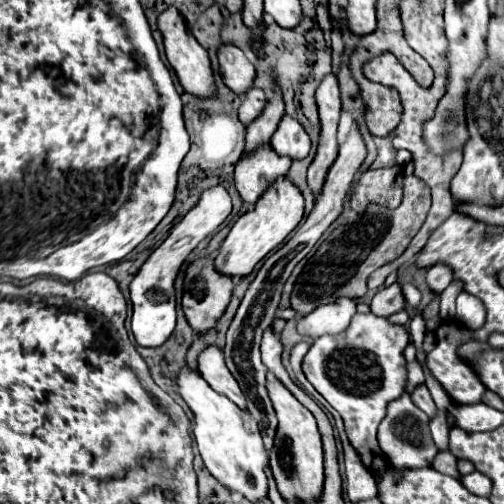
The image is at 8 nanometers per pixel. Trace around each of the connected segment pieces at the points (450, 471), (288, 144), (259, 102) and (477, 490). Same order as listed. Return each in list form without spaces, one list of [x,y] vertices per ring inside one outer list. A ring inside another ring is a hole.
[[[449,451],[439,453],[439,455],[435,457],[435,461],[433,461],[433,467],[435,467],[439,473],[443,473],[443,475],[451,475],[451,477],[455,477],[455,479],[461,477],[459,471],[457,471],[457,459],[455,459]]]
[[[283,115],[283,121],[279,121],[279,129],[271,137],[271,147],[279,155],[287,155],[291,159],[303,159],[311,149],[311,141],[305,129],[299,125],[299,121]]]
[[[251,87],[247,93],[241,95],[241,107],[239,107],[239,121],[243,125],[249,125],[261,111],[263,107],[267,105],[267,95],[257,89],[257,87]]]
[[[473,471],[473,473],[469,473],[469,475],[465,475],[463,479],[461,479],[461,483],[471,491],[471,493],[475,493],[475,495],[481,495],[481,497],[487,497],[489,493],[491,493],[491,481],[483,475],[483,473],[477,473],[477,471]]]

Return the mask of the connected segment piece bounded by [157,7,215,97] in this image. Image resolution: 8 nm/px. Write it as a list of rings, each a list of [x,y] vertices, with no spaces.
[[[169,7],[167,11],[163,11],[157,19],[157,27],[163,35],[163,43],[165,43],[165,53],[167,53],[167,61],[171,63],[173,71],[177,73],[183,89],[191,95],[197,97],[211,97],[215,93],[215,83],[213,83],[213,71],[211,71],[211,61],[207,51],[197,43],[197,39],[193,37],[193,33],[189,31],[185,19],[179,15],[179,11],[175,7]]]

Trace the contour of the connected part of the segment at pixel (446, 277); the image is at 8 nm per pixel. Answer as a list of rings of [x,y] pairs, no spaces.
[[[435,265],[433,269],[427,271],[427,287],[433,293],[441,293],[449,283],[451,283],[451,269],[443,267],[443,265]]]

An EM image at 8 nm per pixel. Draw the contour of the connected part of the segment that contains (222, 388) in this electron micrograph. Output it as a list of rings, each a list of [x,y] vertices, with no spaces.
[[[209,345],[203,349],[203,353],[199,353],[199,371],[203,373],[203,379],[217,391],[223,393],[225,397],[229,397],[235,405],[239,405],[241,409],[245,409],[245,395],[241,391],[241,387],[237,385],[235,377],[231,375],[231,371],[225,365],[225,357],[223,351],[217,345]]]

